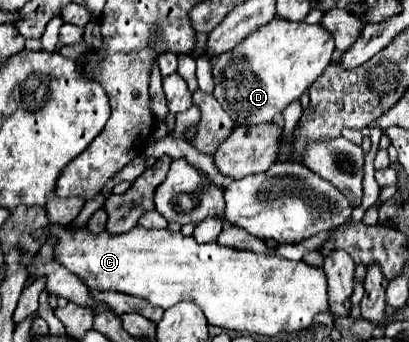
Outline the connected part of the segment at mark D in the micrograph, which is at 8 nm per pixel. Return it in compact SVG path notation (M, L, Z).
M283 17L273 19L267 23L267 27L261 27L255 31L255 35L249 35L239 47L223 53L217 57L215 67L213 67L213 77L215 77L215 99L221 103L221 107L229 113L235 125L261 125L261 123L271 123L279 119L281 111L295 99L299 99L311 83L325 71L325 67L331 63L335 45L331 43L331 35L323 31L319 25L307 25L303 21L287 21Z

